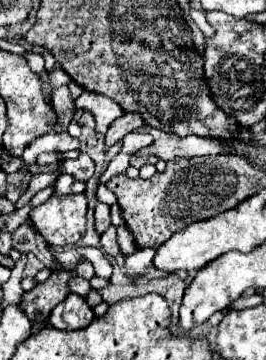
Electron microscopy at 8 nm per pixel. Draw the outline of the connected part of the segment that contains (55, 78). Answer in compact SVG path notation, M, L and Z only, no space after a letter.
M54 68L52 72L48 72L48 84L54 84L52 90L60 88L60 86L64 86L68 82L70 82L70 76L66 76L66 72L62 72L62 68Z

